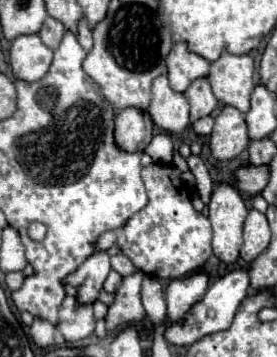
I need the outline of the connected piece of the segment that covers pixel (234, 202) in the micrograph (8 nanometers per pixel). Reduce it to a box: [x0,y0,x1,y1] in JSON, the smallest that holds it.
[209,184,247,262]

